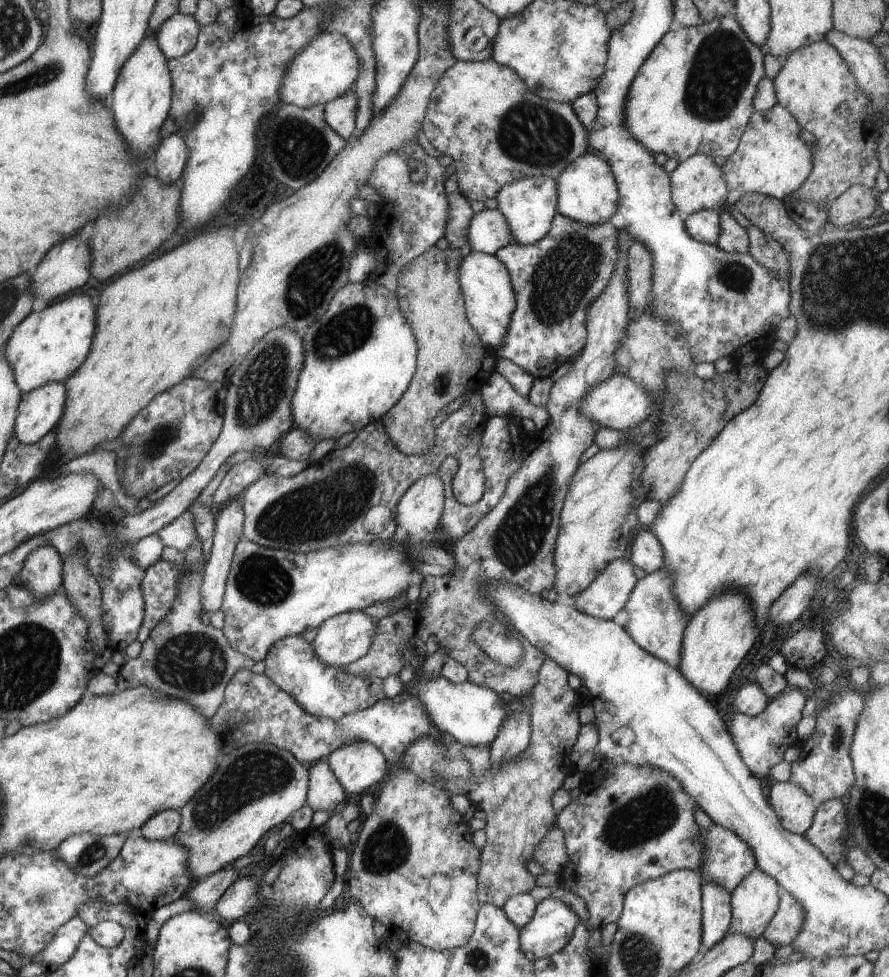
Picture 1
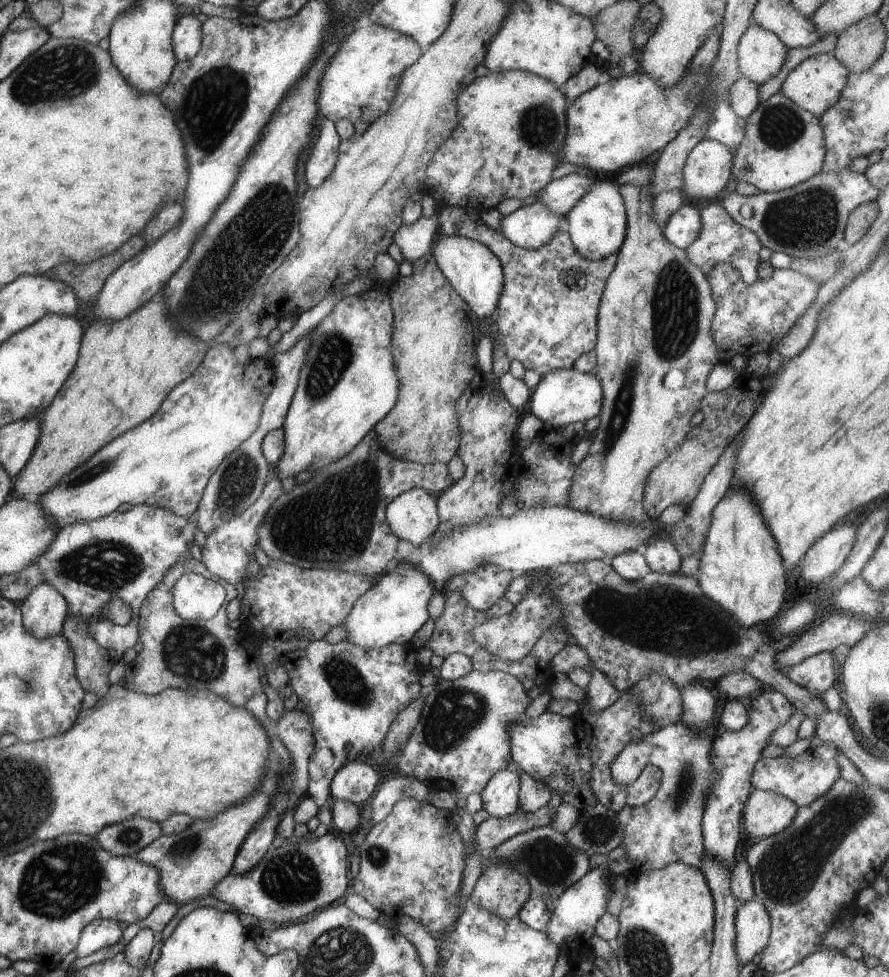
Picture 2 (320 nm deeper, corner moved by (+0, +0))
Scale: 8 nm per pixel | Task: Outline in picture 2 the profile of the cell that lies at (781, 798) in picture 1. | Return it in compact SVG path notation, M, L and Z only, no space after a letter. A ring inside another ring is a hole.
M753 789L743 806L744 832L757 841L792 824L799 806L772 791Z

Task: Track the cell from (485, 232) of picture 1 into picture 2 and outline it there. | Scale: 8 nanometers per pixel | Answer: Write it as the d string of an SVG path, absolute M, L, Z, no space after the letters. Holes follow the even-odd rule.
M542 201L524 202L515 212L502 216L504 236L519 247L539 249L559 231L562 215L552 212Z

